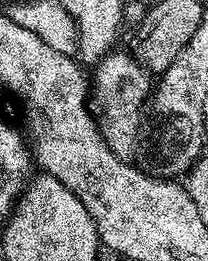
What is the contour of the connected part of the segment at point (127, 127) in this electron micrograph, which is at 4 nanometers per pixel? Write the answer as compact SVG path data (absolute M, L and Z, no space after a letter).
M113 51L106 54L102 60L95 62L93 69L96 70L90 73L90 105L98 118L100 133L104 137L104 142L110 147L110 151L114 151L114 155L118 155L118 159L132 161L135 158L135 153L136 156L138 153L136 140L139 137L141 140L142 137L142 114L149 104L154 88L153 74L137 63L136 58L128 51L124 51L124 53Z

